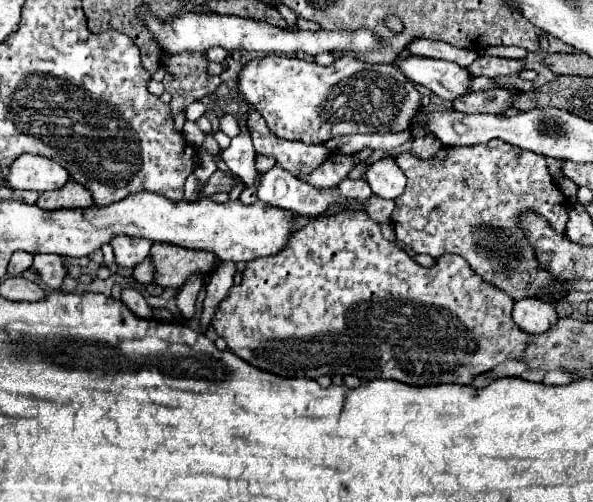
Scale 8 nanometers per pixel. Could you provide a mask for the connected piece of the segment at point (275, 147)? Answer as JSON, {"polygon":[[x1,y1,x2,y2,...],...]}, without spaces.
{"polygon":[[256,108,248,110,248,128,254,140,256,154,272,156,276,160,276,166,290,172,292,176,308,176,332,156,326,142,308,146,274,136]]}

